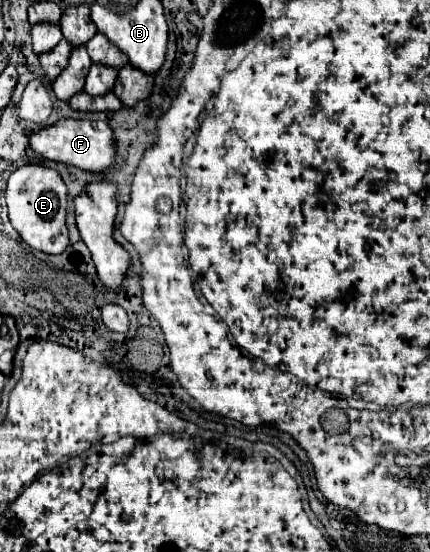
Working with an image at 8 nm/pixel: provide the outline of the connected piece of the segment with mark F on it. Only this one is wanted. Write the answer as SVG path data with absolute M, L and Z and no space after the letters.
M58 119L54 125L42 127L38 131L32 131L30 135L30 147L40 153L44 159L62 161L66 165L74 165L92 173L106 171L114 165L114 141L112 141L112 129L106 121L84 121L84 119Z

